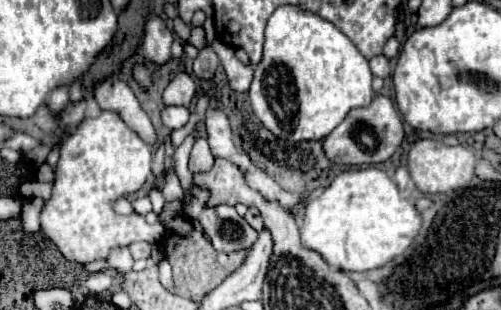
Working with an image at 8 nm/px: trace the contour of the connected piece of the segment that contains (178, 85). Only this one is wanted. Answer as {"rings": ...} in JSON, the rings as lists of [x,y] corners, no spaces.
{"rings":[[[179,72],[165,88],[163,102],[165,102],[165,106],[185,106],[187,108],[193,98],[193,92],[195,92],[193,78],[185,72]]]}

